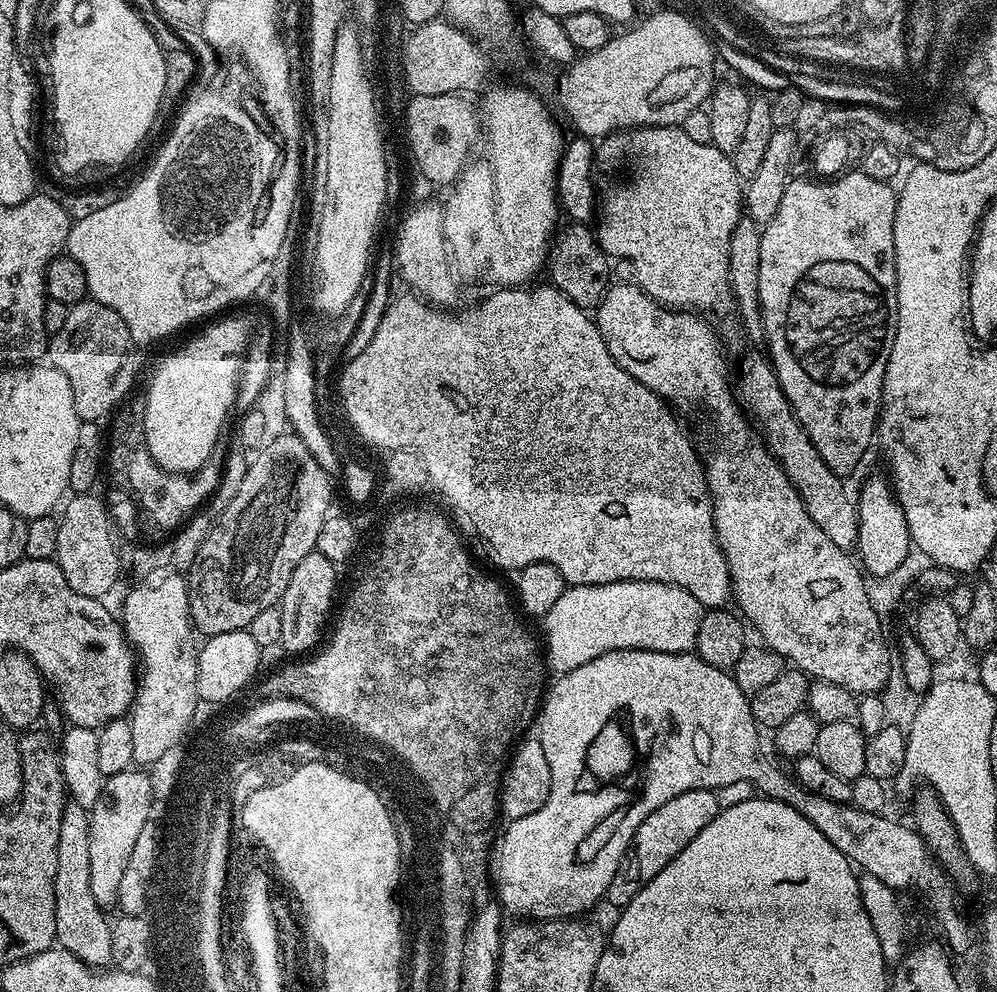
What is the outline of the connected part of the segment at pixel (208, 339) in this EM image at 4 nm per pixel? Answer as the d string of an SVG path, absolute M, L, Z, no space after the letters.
M232 316L212 324L201 336L196 336L185 348L172 352L156 368L148 384L148 397L143 397L144 441L158 466L168 472L196 472L204 465L206 458L217 451L220 431L228 420L228 411L233 411L239 378L248 349L250 335L249 321Z

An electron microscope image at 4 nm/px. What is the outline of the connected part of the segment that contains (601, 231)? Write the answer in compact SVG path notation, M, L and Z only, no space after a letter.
M637 126L634 128L622 128L619 132L611 132L611 134L603 137L603 139L601 139L599 143L595 145L594 172L598 177L599 200L598 219L595 221L594 231L596 234L596 241L599 242L601 250L608 253L609 257L615 258L616 260L629 260L630 262L634 262L634 274L636 275L635 283L642 289L642 291L647 294L647 296L654 298L658 303L664 305L665 308L691 310L697 314L709 314L708 312L713 312L713 314L716 316L724 316L728 311L731 313L734 308L734 299L732 296L732 287L730 286L730 278L728 277L728 271L730 270L730 234L734 234L734 226L738 224L742 215L742 181L740 175L734 170L731 155L729 155L727 152L723 152L722 150L718 150L714 145L712 145L712 143L703 144L702 142L692 141L692 139L690 139L687 134L684 133L683 127L680 126L673 126L670 128L667 128L666 126L654 126L653 128L642 128Z

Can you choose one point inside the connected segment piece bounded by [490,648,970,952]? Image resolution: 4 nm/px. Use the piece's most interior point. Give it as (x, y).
(620, 735)

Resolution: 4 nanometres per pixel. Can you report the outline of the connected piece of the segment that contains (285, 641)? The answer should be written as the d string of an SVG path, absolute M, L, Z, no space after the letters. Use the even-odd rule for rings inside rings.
M317 551L306 554L306 558L294 566L294 574L290 574L290 586L286 586L284 597L278 605L282 614L281 649L311 653L321 643L320 635L324 632L324 623L332 612L332 599L336 596L336 572L337 565Z

